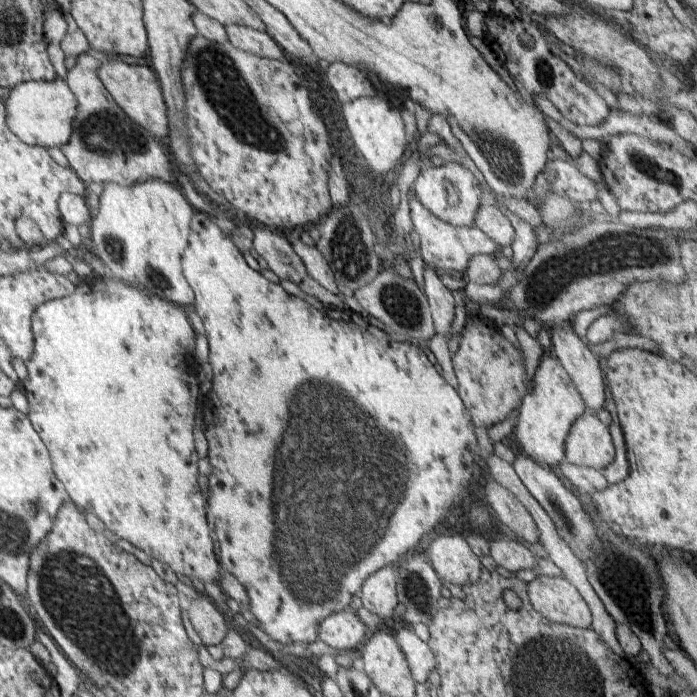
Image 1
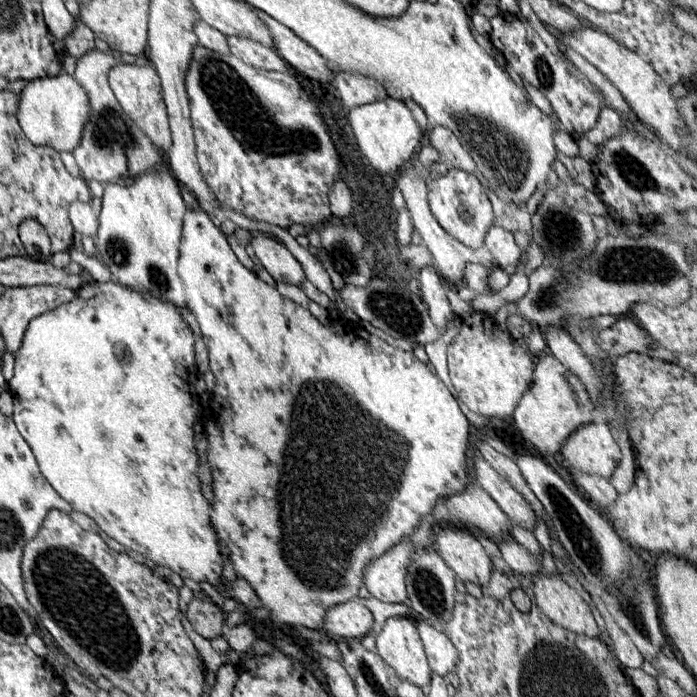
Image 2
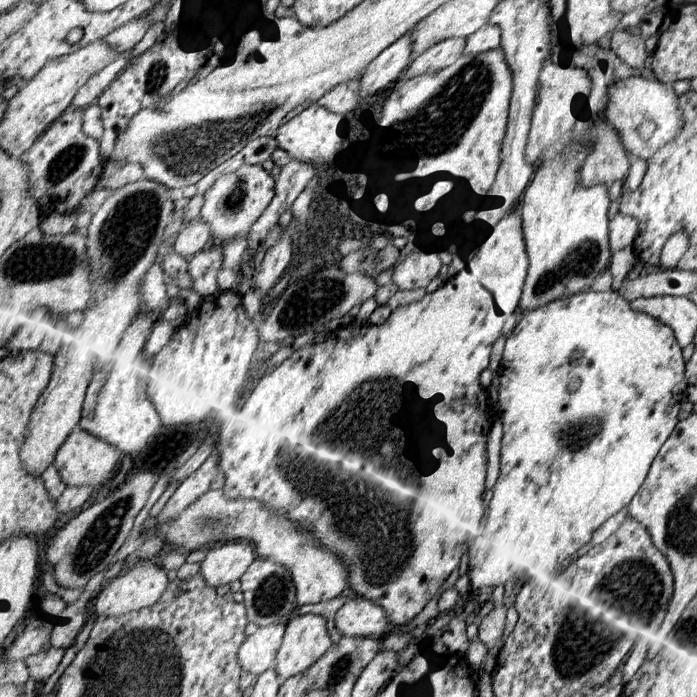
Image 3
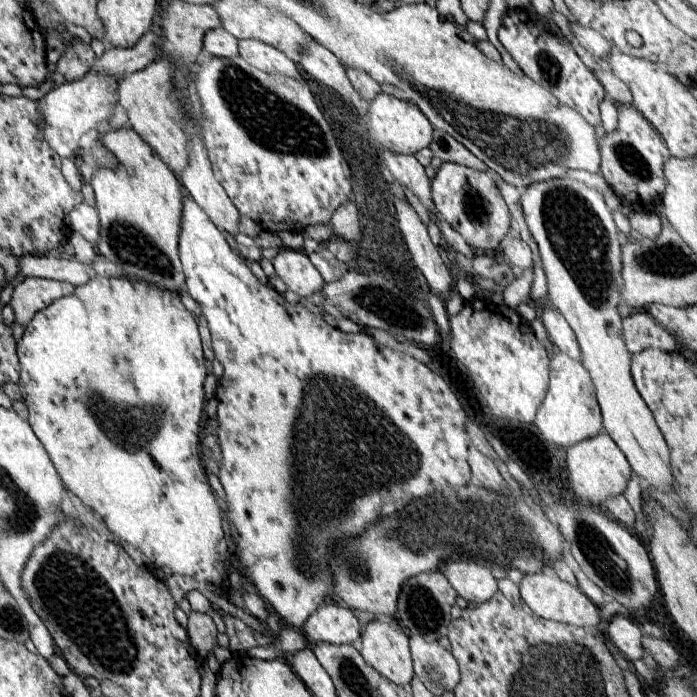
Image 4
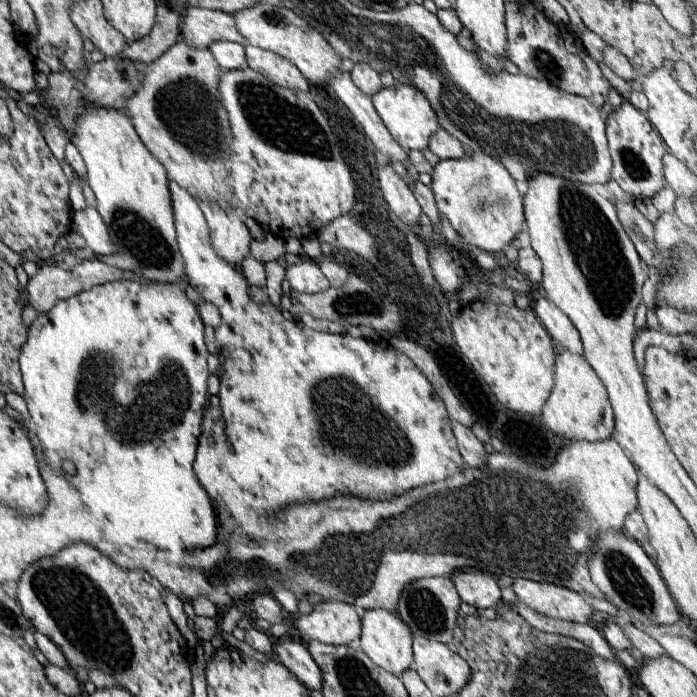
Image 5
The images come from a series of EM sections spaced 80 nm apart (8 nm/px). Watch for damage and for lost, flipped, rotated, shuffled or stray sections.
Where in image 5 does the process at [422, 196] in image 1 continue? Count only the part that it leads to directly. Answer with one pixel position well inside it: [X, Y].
[480, 196]

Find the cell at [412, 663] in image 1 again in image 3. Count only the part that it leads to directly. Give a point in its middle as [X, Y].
[257, 653]

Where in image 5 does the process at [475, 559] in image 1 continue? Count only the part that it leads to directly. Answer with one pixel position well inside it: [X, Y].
[478, 589]

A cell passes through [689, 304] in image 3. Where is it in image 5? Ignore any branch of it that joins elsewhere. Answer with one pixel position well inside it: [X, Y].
[51, 284]

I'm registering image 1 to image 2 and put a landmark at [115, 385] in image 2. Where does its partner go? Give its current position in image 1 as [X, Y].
[124, 379]

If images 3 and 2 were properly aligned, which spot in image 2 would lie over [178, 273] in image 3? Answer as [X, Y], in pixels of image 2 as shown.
[520, 287]

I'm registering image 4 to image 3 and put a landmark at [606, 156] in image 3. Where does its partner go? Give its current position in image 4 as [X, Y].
[98, 151]

